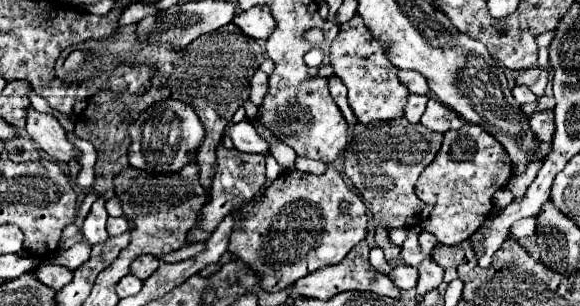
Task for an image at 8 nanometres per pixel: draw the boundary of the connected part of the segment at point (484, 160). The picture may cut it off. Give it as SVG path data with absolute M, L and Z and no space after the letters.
M463 124L459 130L445 132L445 140L435 160L421 172L415 192L431 204L431 216L423 230L437 236L441 244L459 244L475 234L493 210L493 194L513 176L511 160L503 146L477 124Z

